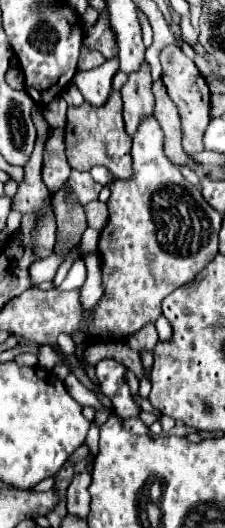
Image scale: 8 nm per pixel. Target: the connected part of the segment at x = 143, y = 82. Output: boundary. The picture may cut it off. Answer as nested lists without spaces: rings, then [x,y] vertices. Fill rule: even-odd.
[[[144,61],[136,73],[128,75],[128,81],[122,87],[124,99],[124,123],[126,131],[132,135],[140,117],[154,111],[154,95],[152,95],[152,75],[150,65]]]

